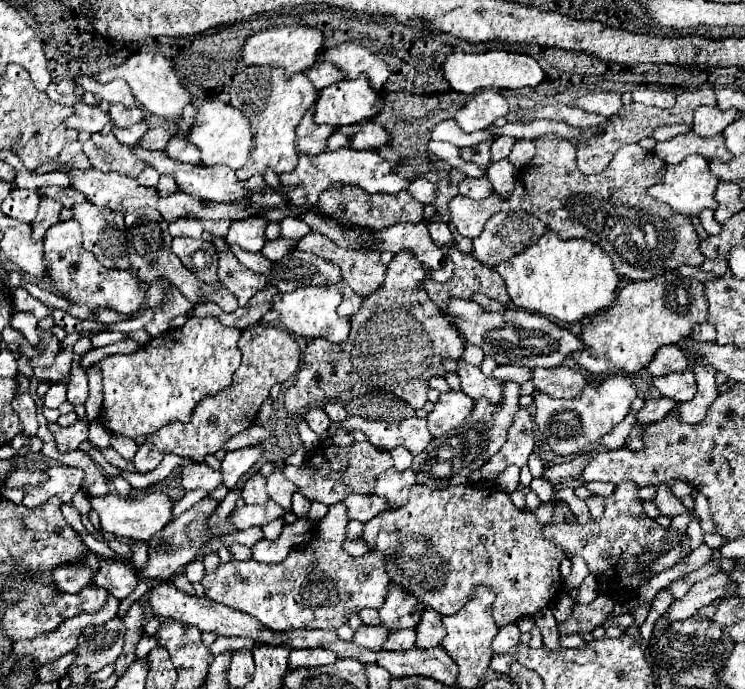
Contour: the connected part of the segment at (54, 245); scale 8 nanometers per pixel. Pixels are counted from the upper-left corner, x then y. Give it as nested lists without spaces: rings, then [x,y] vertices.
[[[67,220],[51,226],[45,232],[45,260],[47,260],[47,276],[51,278],[53,292],[67,298],[71,306],[65,310],[67,314],[81,318],[81,320],[95,320],[95,308],[109,308],[121,316],[135,314],[145,298],[147,298],[147,284],[141,282],[131,270],[117,270],[105,268],[97,256],[81,246],[81,228],[77,222]]]

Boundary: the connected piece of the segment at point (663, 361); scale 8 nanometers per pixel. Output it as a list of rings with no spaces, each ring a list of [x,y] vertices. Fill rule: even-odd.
[[[663,346],[647,366],[651,376],[665,376],[671,372],[683,372],[689,370],[695,364],[695,358],[689,356],[679,346]]]

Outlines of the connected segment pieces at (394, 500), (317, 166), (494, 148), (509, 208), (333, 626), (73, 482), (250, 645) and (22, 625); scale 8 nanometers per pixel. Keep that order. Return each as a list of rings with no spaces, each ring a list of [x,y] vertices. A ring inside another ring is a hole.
[[[389,468],[375,480],[375,488],[371,488],[371,496],[383,496],[391,508],[399,508],[407,504],[409,488],[415,484],[415,472],[403,470],[397,472],[395,468]]]
[[[339,148],[335,152],[323,152],[315,158],[307,158],[307,156],[299,156],[299,164],[293,172],[279,176],[281,184],[287,188],[299,188],[299,184],[303,184],[303,188],[307,188],[307,200],[311,200],[311,204],[317,204],[319,194],[329,188],[331,184],[357,184],[361,186],[365,192],[385,192],[385,194],[399,194],[401,190],[407,190],[409,180],[405,176],[401,176],[399,172],[395,172],[395,168],[383,160],[375,150],[351,150],[351,148]]]
[[[499,136],[493,140],[491,144],[491,162],[497,162],[497,160],[503,160],[509,156],[511,152],[511,146],[513,146],[515,138],[509,138],[509,136]]]
[[[539,138],[535,140],[535,156],[529,164],[525,164],[519,170],[515,190],[511,192],[509,198],[503,198],[499,194],[491,194],[485,200],[471,200],[467,196],[455,196],[449,204],[451,212],[451,222],[453,226],[461,232],[461,236],[475,238],[479,232],[483,232],[483,224],[495,214],[495,212],[515,212],[515,210],[525,210],[527,214],[539,216],[543,224],[547,224],[549,230],[553,230],[557,236],[563,240],[569,238],[585,238],[595,244],[599,244],[615,264],[615,270],[619,276],[625,276],[629,280],[649,280],[653,276],[665,274],[677,266],[691,264],[691,266],[701,266],[705,256],[699,252],[699,236],[687,216],[679,216],[673,208],[667,204],[661,204],[653,198],[647,196],[647,188],[651,184],[657,184],[663,176],[663,160],[655,154],[649,154],[647,150],[639,146],[623,146],[619,152],[613,156],[609,162],[609,168],[605,168],[599,174],[587,176],[579,172],[577,160],[575,160],[575,146],[563,140],[553,140],[553,138]]]
[[[343,504],[329,506],[323,524],[313,532],[313,536],[337,536],[337,540],[321,538],[319,548],[293,550],[287,560],[279,564],[259,564],[255,560],[219,564],[219,568],[207,572],[201,582],[205,596],[255,616],[263,626],[275,632],[297,628],[337,630],[351,614],[357,614],[363,608],[381,608],[389,586],[383,554],[371,552],[359,558],[345,554],[341,542],[345,540],[347,522],[349,518]]]
[[[51,466],[45,470],[45,474],[47,474],[47,480],[43,480],[41,484],[23,486],[29,508],[39,506],[53,496],[57,496],[61,502],[71,502],[75,492],[79,492],[79,488],[81,488],[83,470],[79,470],[79,468]]]
[[[219,636],[215,640],[215,644],[209,648],[213,654],[217,652],[231,652],[231,650],[239,650],[239,648],[247,648],[253,650],[257,642],[253,642],[251,638],[235,638],[235,636]]]
[[[29,582],[29,590],[27,596],[19,602],[15,602],[13,606],[7,608],[7,612],[3,614],[3,624],[7,634],[13,640],[21,640],[21,638],[35,638],[43,632],[51,632],[55,630],[64,618],[72,618],[82,612],[93,614],[97,610],[101,610],[101,606],[105,606],[107,602],[107,590],[105,588],[95,588],[95,586],[85,586],[81,592],[77,594],[63,594],[59,590],[55,590],[49,582]]]

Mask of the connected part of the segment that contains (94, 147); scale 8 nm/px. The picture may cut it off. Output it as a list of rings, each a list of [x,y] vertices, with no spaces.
[[[109,132],[107,136],[91,134],[87,142],[83,142],[83,152],[89,158],[91,166],[103,172],[117,172],[123,176],[137,176],[147,164],[137,160],[129,146],[123,146],[117,142],[115,134]]]

